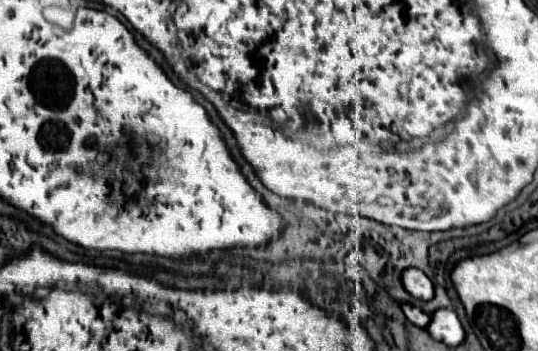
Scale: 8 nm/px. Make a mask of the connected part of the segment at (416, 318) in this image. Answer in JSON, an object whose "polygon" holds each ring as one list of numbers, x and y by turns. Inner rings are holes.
{"polygon":[[403,304,403,312,407,316,407,320,419,328,427,328,427,324,431,322,431,316,427,312,423,312,421,308,417,306,411,306,411,304]]}

